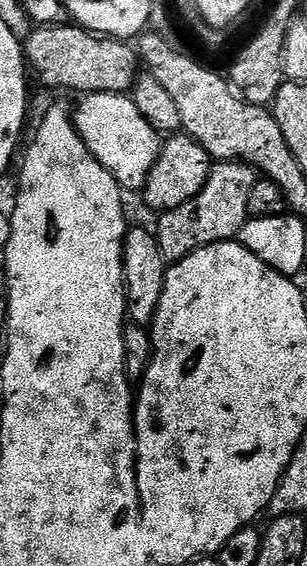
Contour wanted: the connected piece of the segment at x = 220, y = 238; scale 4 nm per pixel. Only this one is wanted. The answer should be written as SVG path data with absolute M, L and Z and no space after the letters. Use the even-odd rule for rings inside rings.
M215 163L210 169L204 190L200 190L194 200L184 202L184 206L176 206L176 210L168 210L157 217L156 235L166 261L183 260L204 246L223 244L226 240L237 238L248 219L248 194L252 194L252 186L259 178L259 173L248 164Z

